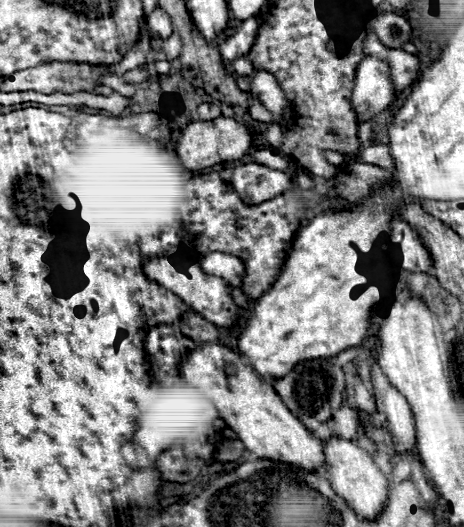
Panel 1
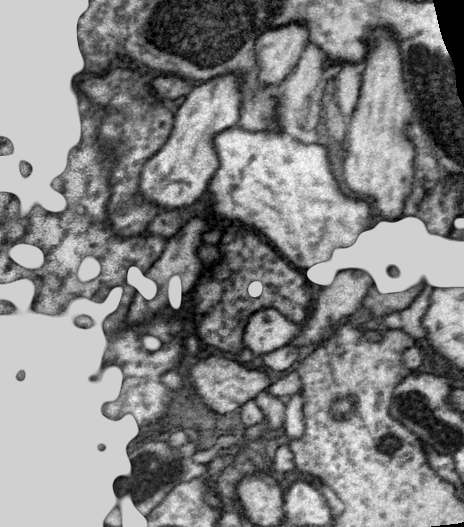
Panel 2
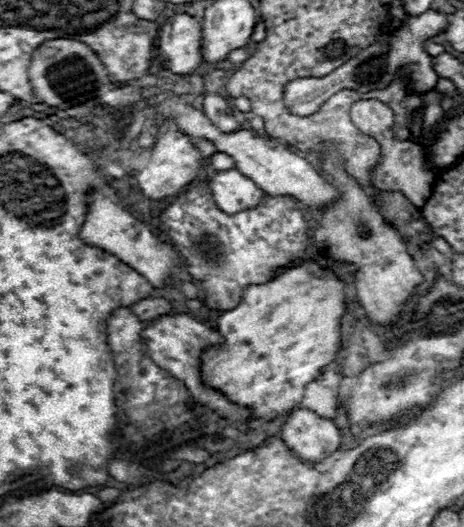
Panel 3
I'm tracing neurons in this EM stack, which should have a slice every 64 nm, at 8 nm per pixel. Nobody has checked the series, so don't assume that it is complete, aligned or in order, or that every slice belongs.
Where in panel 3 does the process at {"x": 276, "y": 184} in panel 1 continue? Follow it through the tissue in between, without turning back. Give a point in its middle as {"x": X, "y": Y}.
{"x": 234, "y": 193}

